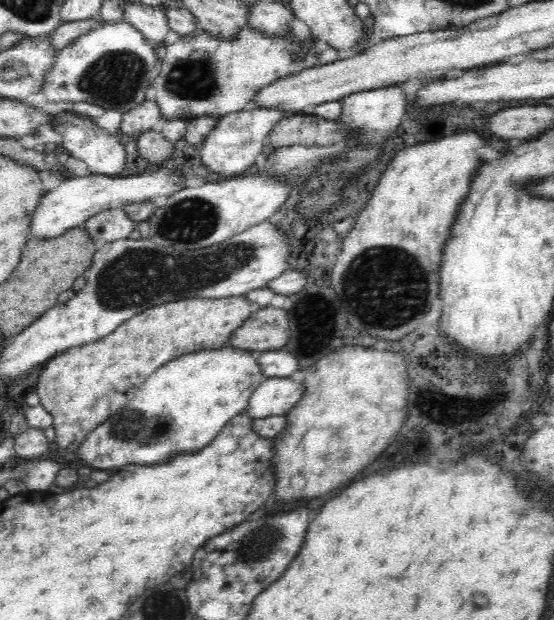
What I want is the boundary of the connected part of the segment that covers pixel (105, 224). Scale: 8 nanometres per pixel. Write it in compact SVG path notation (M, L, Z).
M123 208L102 210L100 213L94 214L84 221L84 228L94 242L94 246L97 249L101 249L102 246L110 244L111 242L128 239L132 230L136 228L136 223L132 221Z

